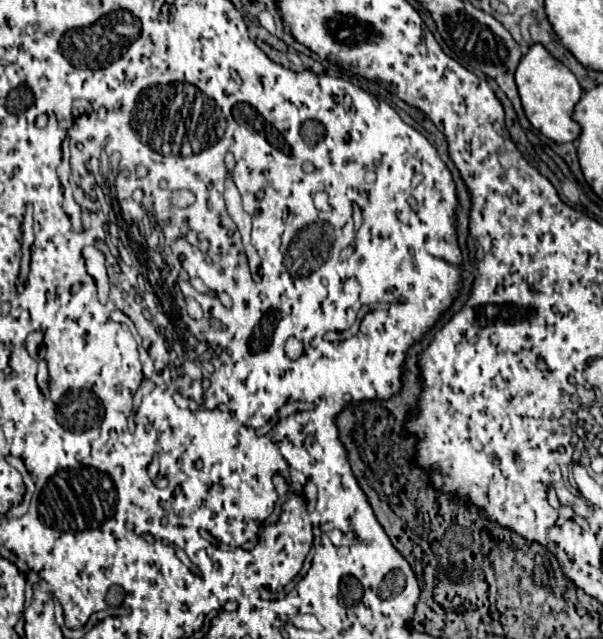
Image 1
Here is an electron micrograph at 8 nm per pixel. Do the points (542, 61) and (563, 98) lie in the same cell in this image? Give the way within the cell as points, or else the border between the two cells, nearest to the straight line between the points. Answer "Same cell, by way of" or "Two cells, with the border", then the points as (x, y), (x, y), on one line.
Same cell, by way of (547, 84)

